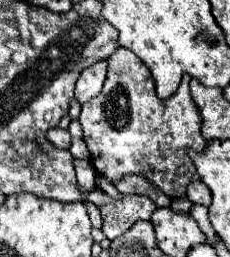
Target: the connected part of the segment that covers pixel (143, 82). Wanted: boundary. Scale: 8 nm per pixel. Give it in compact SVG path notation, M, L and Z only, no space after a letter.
M119 47L107 63L109 71L101 93L89 103L83 103L79 115L93 167L111 185L125 175L137 173L147 177L167 197L183 197L187 185L201 179L187 149L203 151L207 147L207 141L201 137L201 117L189 93L191 77L185 75L177 93L161 101L155 95L155 81L149 69L135 53Z

